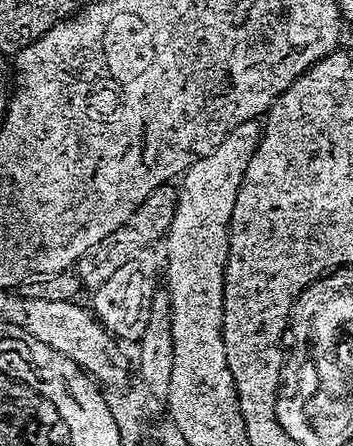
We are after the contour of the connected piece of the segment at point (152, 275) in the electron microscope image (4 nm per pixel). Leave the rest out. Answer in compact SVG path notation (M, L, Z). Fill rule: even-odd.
M145 250L124 262L112 278L92 292L94 306L92 312L99 323L111 336L119 341L142 339L145 326L149 322L149 310L152 306L153 292L160 287L160 260L153 256L153 251Z

